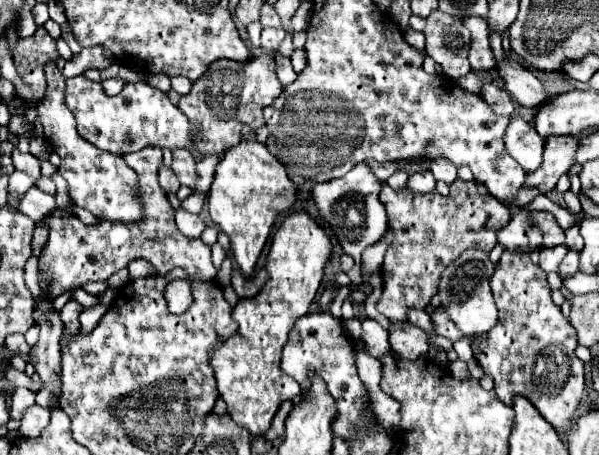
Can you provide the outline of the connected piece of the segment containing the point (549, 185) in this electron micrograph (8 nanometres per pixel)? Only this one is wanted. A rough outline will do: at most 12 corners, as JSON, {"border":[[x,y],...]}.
{"border":[[571,136],[545,142],[543,164],[523,188],[547,194],[575,162]]}

